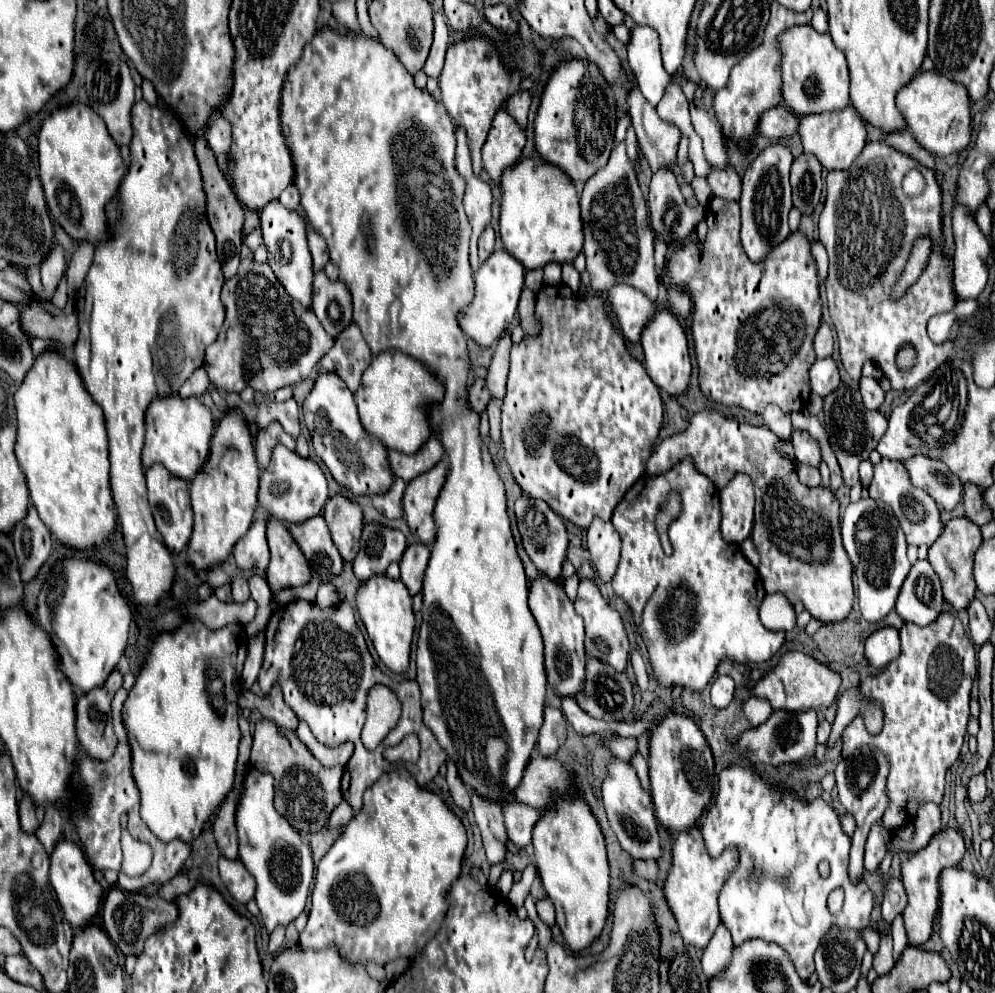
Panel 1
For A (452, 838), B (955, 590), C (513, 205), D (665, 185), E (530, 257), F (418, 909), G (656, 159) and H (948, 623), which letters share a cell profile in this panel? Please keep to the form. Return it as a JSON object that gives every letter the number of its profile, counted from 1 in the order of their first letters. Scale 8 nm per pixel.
{"A":1,"B":2,"C":3,"D":4,"E":3,"F":1,"G":5,"H":6}

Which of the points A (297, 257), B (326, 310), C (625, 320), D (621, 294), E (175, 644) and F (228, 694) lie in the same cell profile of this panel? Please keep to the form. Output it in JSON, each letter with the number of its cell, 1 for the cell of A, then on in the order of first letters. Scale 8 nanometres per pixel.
{"A":1,"B":2,"C":3,"D":3,"E":4,"F":4}

